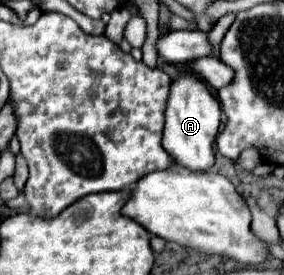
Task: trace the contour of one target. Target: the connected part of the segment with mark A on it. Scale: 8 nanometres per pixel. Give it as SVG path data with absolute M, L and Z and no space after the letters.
M184 71L180 73L168 93L166 103L166 123L162 135L162 147L174 157L176 163L192 169L192 171L206 171L214 165L214 139L220 127L220 103L210 93L204 81L200 81L194 73Z

